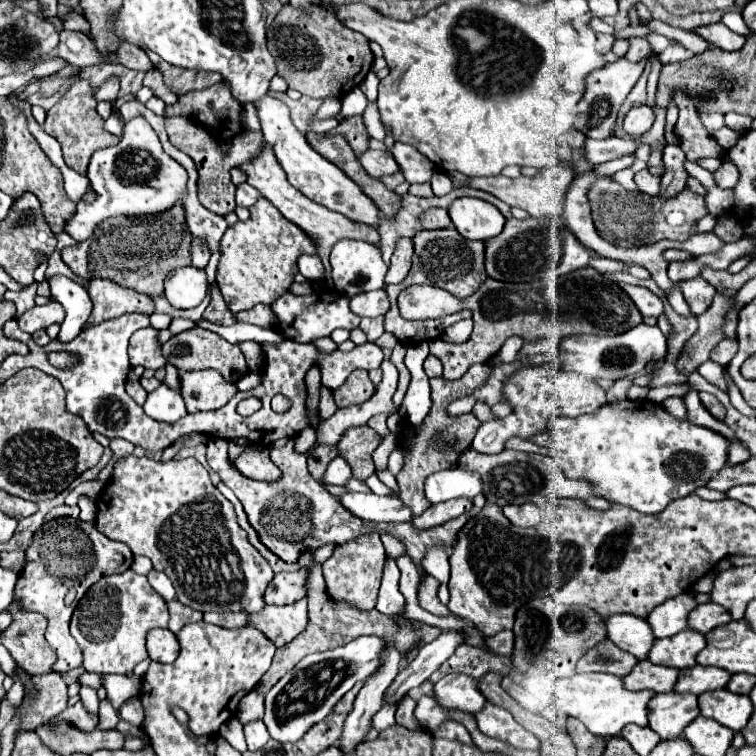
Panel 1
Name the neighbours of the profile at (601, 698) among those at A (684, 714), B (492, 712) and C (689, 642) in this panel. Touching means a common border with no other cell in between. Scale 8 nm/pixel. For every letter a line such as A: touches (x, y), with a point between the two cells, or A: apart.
A: touches (648, 709)
B: apart
C: apart

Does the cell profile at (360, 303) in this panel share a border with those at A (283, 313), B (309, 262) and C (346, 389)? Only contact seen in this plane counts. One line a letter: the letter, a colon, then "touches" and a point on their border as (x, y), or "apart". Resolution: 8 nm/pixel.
A: touches (352, 311)
B: apart
C: apart

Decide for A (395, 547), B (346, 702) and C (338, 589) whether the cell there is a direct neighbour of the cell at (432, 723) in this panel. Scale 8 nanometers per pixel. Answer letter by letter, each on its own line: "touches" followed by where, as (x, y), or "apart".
A: apart
B: apart
C: apart

